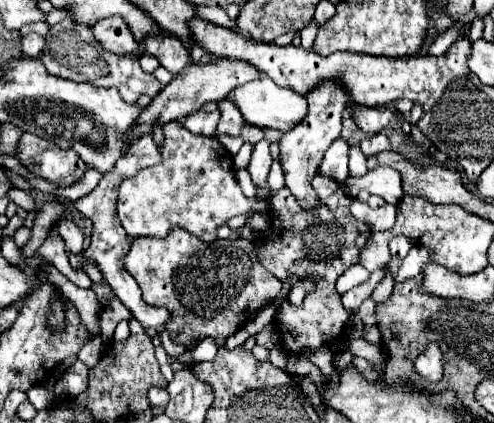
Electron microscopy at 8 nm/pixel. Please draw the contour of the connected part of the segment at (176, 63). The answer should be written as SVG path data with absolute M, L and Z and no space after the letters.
M162 35L162 39L150 39L150 43L146 43L146 53L154 55L160 65L174 75L194 65L190 59L190 51L182 45L182 41L168 39L168 35Z

